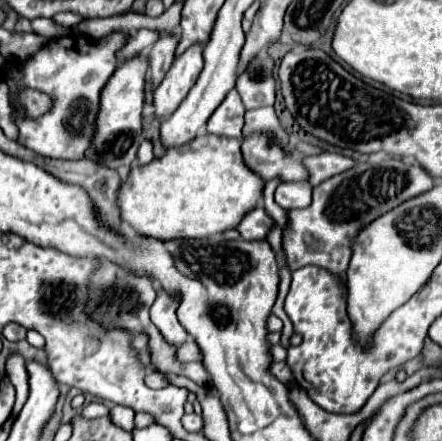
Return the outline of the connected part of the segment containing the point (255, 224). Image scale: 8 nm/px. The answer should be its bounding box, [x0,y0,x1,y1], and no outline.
[237,207,273,241]

